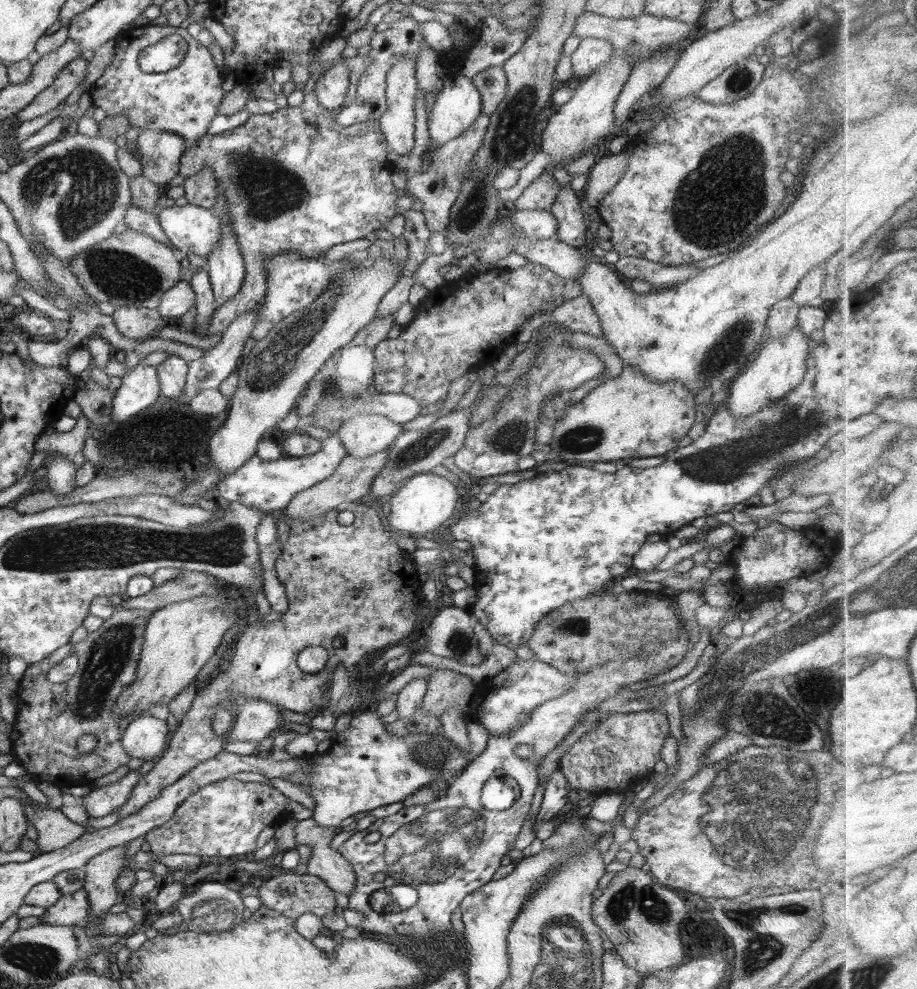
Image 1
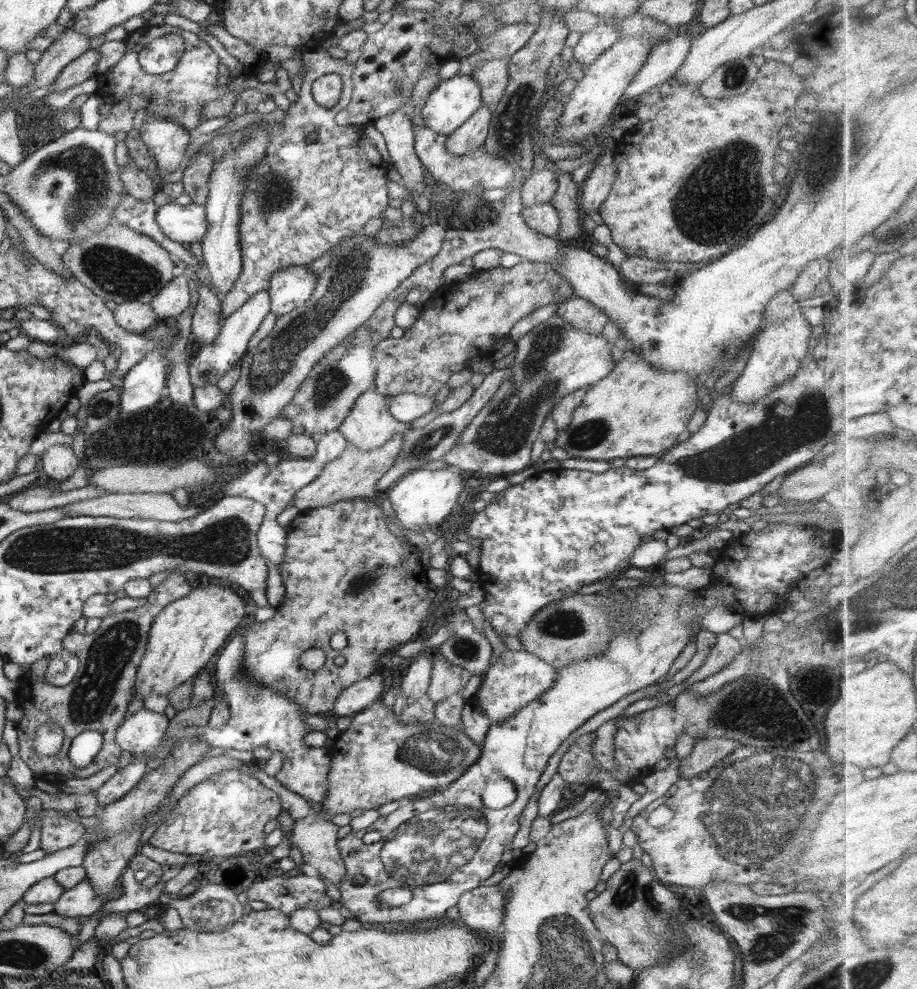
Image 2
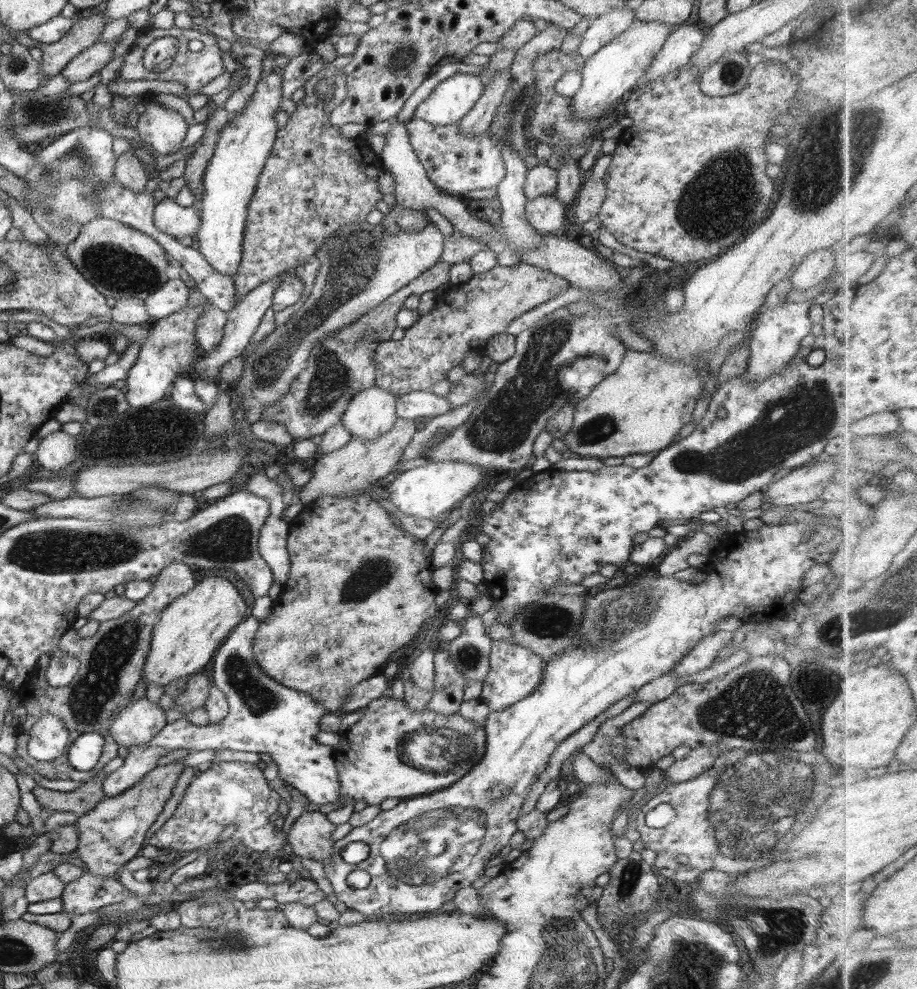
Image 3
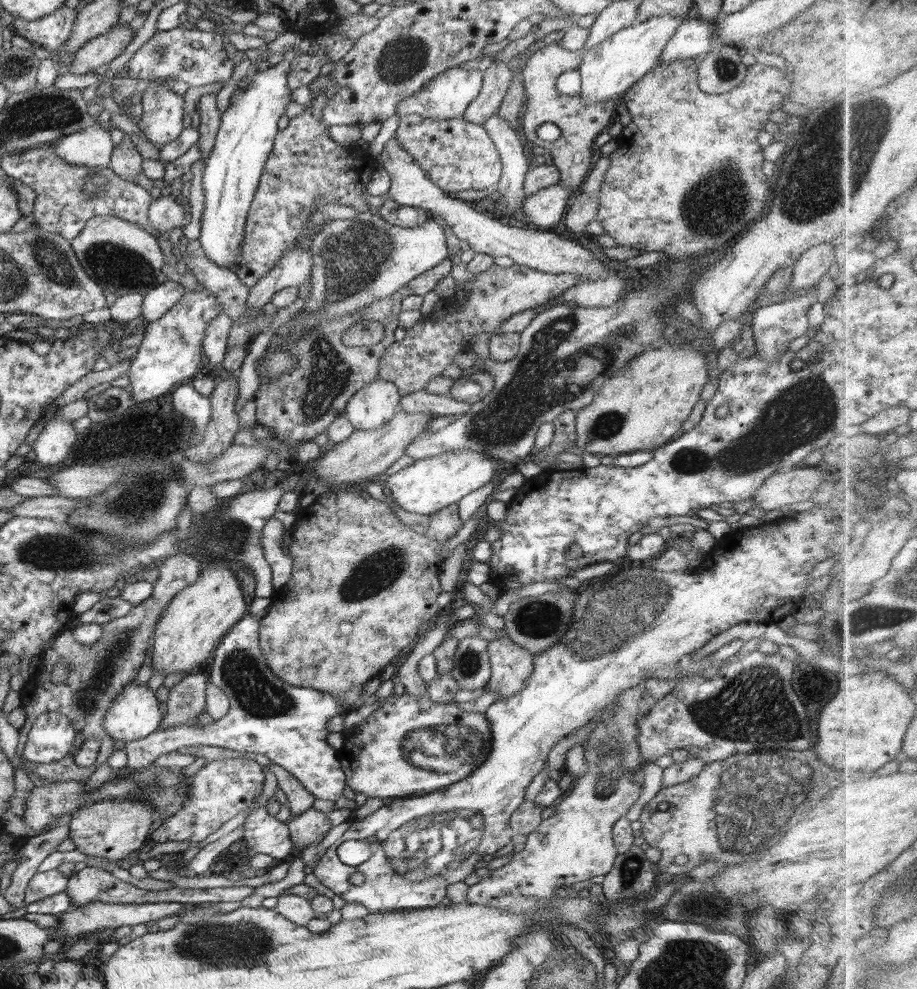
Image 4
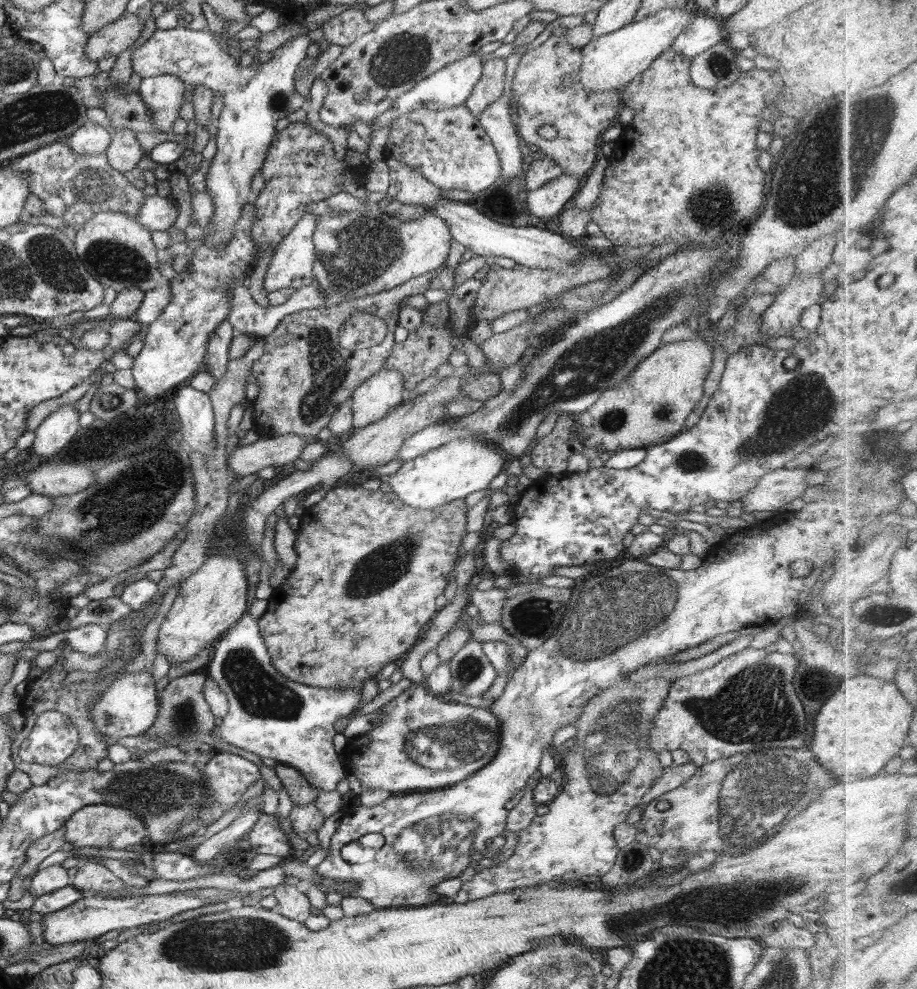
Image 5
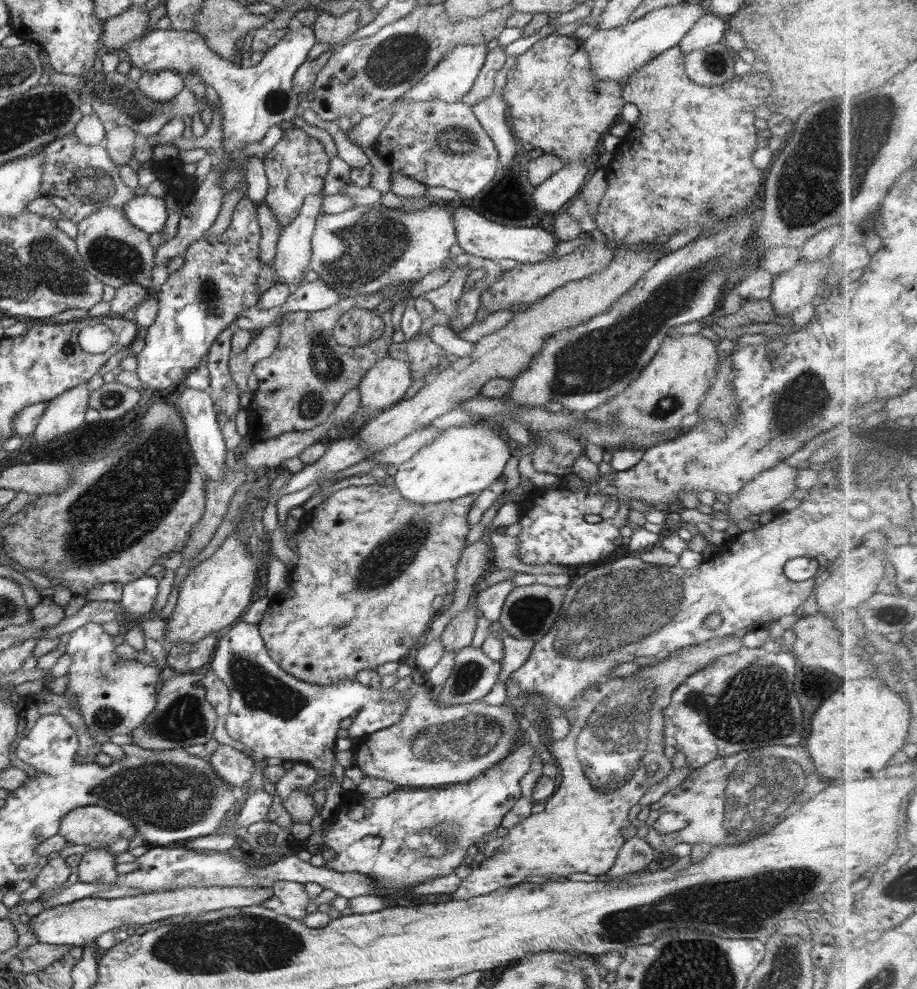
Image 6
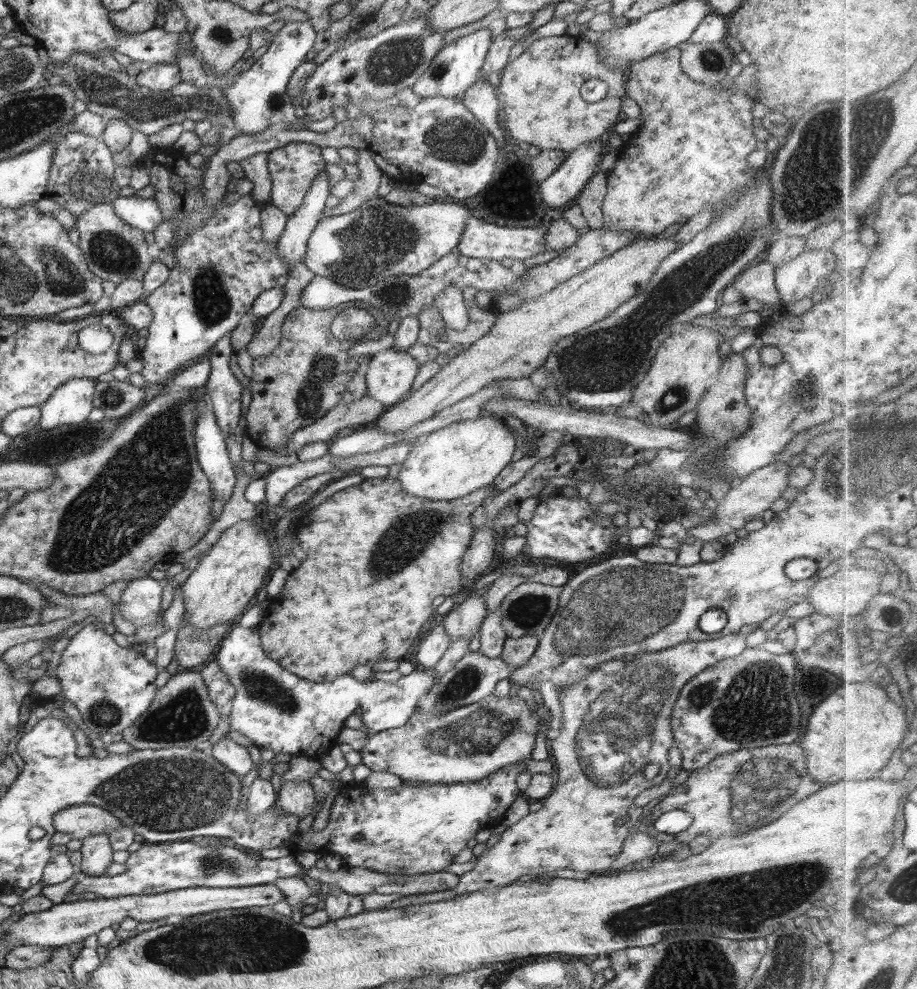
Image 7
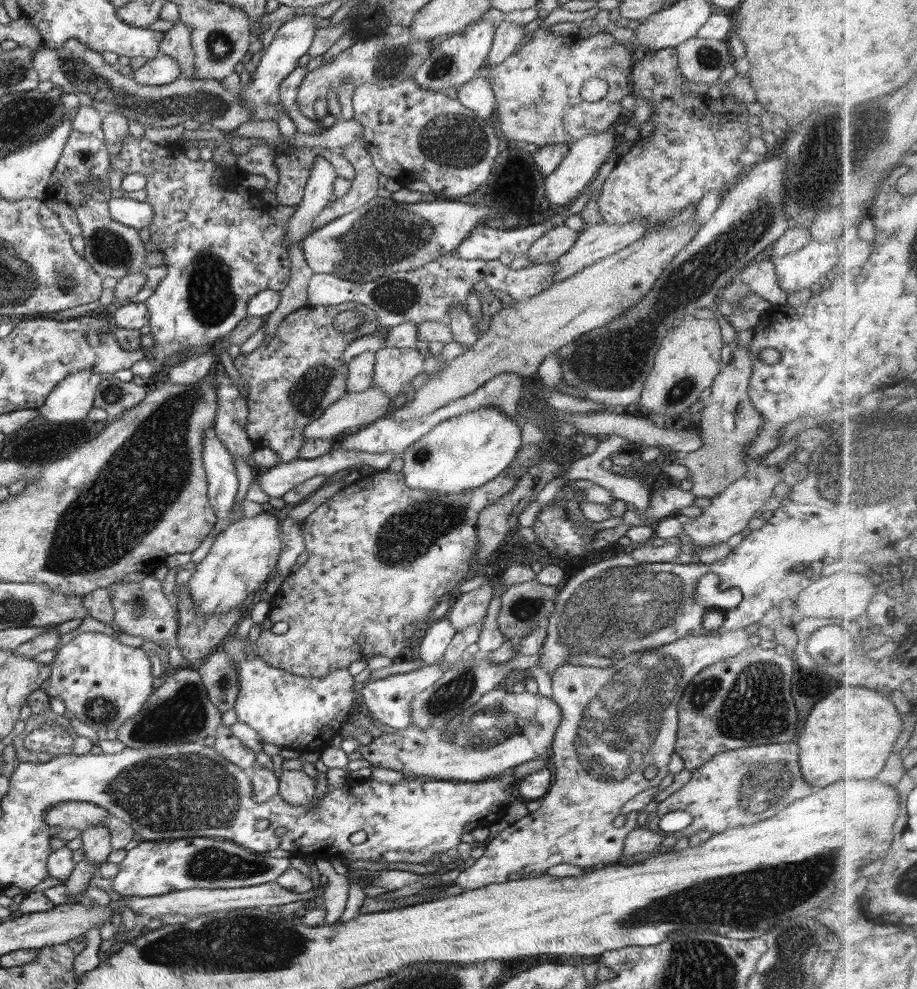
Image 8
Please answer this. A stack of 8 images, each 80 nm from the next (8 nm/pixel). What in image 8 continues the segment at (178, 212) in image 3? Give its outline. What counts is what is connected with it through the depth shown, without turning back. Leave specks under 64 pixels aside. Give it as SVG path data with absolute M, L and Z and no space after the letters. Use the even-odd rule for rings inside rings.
M111 198L107 201L111 217L133 229L149 228L154 218L154 208L149 202L132 198Z

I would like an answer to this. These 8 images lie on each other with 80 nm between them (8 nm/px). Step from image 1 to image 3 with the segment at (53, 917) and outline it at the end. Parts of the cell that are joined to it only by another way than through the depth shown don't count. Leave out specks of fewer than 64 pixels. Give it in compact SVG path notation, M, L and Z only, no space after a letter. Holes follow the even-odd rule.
M87 870L73 882L66 883L61 894L62 908L70 916L86 914L109 904L133 897L114 876L94 876Z

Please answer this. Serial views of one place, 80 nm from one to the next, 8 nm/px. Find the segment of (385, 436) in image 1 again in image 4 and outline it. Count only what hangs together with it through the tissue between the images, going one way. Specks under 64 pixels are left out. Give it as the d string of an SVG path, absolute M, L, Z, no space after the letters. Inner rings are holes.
M377 377L352 395L345 406L345 417L355 430L376 430L388 424L397 413L400 399L393 382Z

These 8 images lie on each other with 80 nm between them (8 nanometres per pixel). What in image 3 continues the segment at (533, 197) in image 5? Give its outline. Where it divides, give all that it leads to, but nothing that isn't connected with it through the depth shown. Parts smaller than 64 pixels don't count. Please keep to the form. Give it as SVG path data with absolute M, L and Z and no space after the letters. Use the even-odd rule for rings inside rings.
M546 194L527 200L525 211L528 222L542 235L560 233L560 228L566 220L567 209L555 197L555 194Z

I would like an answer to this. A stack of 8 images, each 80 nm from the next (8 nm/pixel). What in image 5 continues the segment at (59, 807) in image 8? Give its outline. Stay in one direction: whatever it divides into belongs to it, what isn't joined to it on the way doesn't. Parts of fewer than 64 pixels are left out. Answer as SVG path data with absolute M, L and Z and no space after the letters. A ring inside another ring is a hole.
M93 804L79 808L64 822L66 840L75 848L94 846L98 848L114 848L114 850L129 849L133 844L141 844L148 836L144 821L129 808L107 804Z

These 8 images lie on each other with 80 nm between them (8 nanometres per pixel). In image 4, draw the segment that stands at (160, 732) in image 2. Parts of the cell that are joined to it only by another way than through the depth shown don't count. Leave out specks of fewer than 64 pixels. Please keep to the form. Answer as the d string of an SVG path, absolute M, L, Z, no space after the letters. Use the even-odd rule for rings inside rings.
M133 682L113 700L106 711L103 727L110 738L126 743L156 732L162 716L160 701L150 687Z

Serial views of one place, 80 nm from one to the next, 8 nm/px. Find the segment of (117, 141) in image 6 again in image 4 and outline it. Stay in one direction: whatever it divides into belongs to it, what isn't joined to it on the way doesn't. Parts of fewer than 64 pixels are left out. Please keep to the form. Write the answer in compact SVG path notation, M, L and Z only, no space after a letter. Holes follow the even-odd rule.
M126 135L121 143L112 150L109 168L120 178L133 182L134 178L142 172L142 161L144 158L132 143L131 137Z

